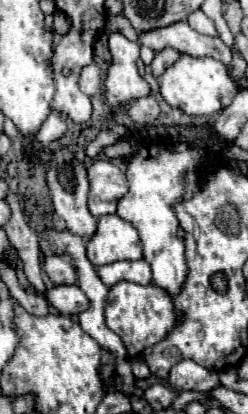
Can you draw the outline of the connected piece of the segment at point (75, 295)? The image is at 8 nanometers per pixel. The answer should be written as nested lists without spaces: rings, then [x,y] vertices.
[[[76,284],[52,288],[52,290],[48,292],[46,300],[50,300],[50,304],[52,304],[60,314],[70,314],[70,316],[84,312],[84,310],[88,308],[88,304],[90,304],[88,296],[86,296]]]

